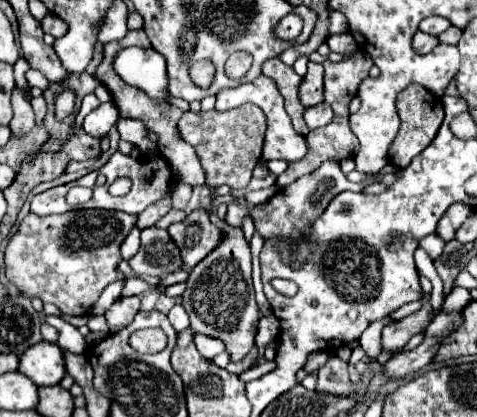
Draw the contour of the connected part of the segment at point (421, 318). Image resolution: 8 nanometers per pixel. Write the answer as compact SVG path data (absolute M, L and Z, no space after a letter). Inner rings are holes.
M426 302L418 312L406 316L400 322L390 322L382 330L382 352L398 352L402 350L408 340L418 334L422 328L428 326L430 320L430 304Z

